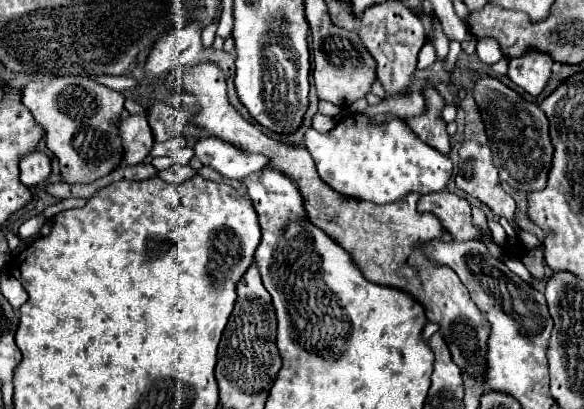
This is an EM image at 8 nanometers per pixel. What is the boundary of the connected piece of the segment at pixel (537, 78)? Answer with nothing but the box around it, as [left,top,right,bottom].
[507,50,555,96]

